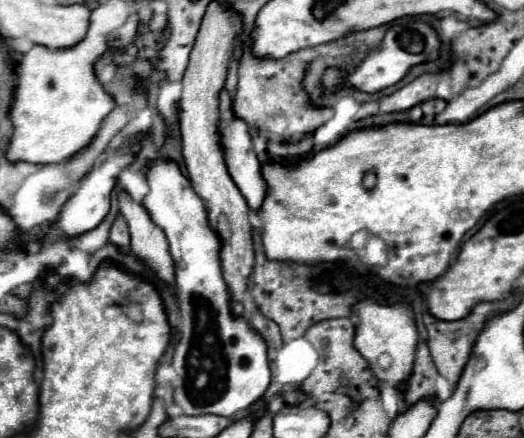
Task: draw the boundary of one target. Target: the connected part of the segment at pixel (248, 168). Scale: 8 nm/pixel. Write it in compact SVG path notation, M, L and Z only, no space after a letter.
M221 119L219 121L219 143L223 147L223 157L227 171L243 197L247 199L247 205L257 211L265 197L265 181L261 177L261 165L251 145L249 127L243 119Z

